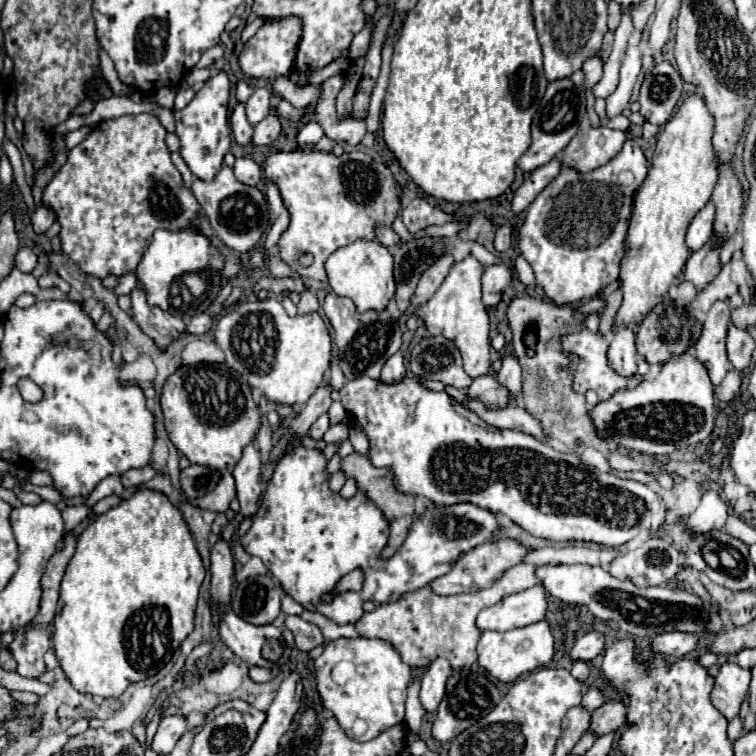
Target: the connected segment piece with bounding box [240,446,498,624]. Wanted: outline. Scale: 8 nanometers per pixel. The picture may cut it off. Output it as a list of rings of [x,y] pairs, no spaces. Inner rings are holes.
[[[300,446],[292,454],[284,456],[278,462],[278,466],[274,468],[272,480],[266,482],[260,510],[254,516],[250,530],[242,536],[240,542],[250,556],[258,556],[264,562],[264,566],[274,574],[274,578],[278,582],[282,582],[282,588],[286,594],[290,594],[306,610],[320,612],[338,624],[354,624],[364,614],[362,604],[366,600],[372,600],[376,604],[396,602],[400,596],[404,596],[408,592],[416,592],[416,590],[428,586],[432,580],[448,574],[452,564],[458,560],[458,556],[476,548],[476,544],[482,544],[484,540],[492,538],[492,534],[498,528],[496,518],[488,510],[482,510],[476,504],[470,504],[470,502],[452,504],[452,508],[448,508],[448,510],[452,510],[452,516],[450,516],[444,512],[446,506],[434,506],[430,502],[422,516],[414,514],[404,544],[390,558],[382,558],[380,552],[388,544],[388,520],[384,518],[384,512],[366,496],[364,490],[358,490],[352,498],[342,498],[338,492],[332,492],[330,490],[330,474],[326,472],[326,466],[328,466],[328,460],[326,460],[324,452],[320,452],[316,448]],[[356,568],[360,568],[364,572],[362,590],[338,594],[334,598],[334,602],[322,604],[320,596],[330,592],[344,574],[348,574]]]

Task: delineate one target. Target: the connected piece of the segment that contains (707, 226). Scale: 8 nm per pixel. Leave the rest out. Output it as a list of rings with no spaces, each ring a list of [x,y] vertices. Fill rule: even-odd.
[[[708,202],[690,222],[686,232],[686,246],[690,250],[700,250],[712,236],[712,224],[714,224],[714,204]]]

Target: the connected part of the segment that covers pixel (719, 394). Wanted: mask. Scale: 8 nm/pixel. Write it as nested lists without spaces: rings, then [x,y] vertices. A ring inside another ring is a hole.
[[[730,370],[724,378],[724,382],[714,390],[716,398],[720,402],[720,408],[726,408],[730,404],[730,400],[740,392],[740,384],[742,384],[742,372],[740,370]]]

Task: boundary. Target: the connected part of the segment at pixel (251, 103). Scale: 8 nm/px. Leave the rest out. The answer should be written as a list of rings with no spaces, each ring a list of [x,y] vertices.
[[[258,88],[252,94],[252,98],[246,102],[246,118],[250,124],[258,124],[262,118],[270,114],[268,100],[270,100],[270,90],[266,88]]]

